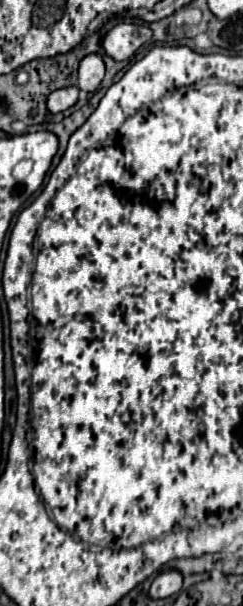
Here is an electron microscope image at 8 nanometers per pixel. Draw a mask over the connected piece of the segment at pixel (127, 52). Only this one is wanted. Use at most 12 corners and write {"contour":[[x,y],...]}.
{"contour":[[119,22],[103,38],[117,62],[130,60],[152,37],[149,26]]}

